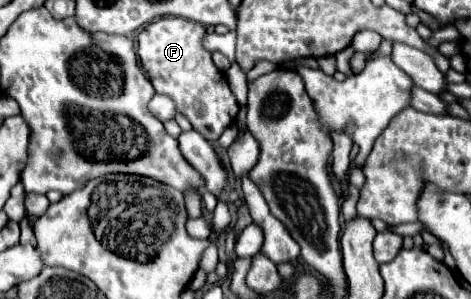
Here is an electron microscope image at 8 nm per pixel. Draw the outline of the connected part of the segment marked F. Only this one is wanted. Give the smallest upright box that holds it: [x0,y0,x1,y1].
[138,17,240,141]

